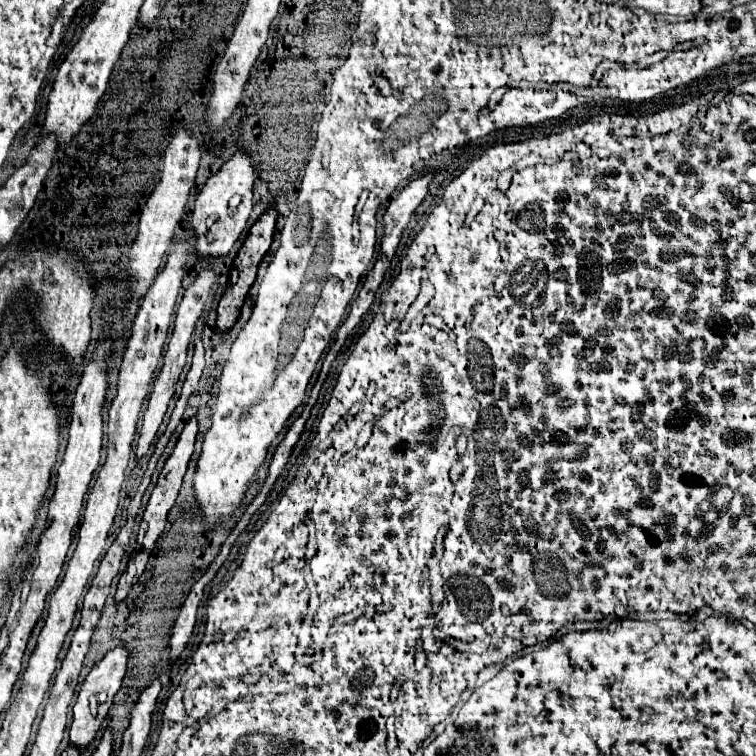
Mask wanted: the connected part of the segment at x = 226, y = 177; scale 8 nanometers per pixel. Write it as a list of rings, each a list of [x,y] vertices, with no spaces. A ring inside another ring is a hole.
[[[236,151],[232,155],[232,159],[228,163],[224,163],[224,167],[216,175],[212,175],[206,181],[206,185],[200,189],[200,193],[194,201],[190,221],[188,221],[188,229],[196,237],[194,253],[198,255],[198,259],[208,261],[208,259],[218,259],[218,257],[224,257],[224,255],[230,253],[230,249],[234,247],[234,243],[238,241],[238,237],[246,229],[248,217],[252,213],[252,185],[254,185],[254,179],[256,179],[256,173],[254,173],[250,157],[244,151]],[[234,195],[240,195],[242,203],[238,205],[236,213],[230,215],[228,203]]]

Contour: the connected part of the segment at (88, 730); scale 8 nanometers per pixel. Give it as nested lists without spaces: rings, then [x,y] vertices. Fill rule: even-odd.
[[[120,645],[120,647],[114,647],[112,651],[108,651],[104,655],[104,659],[100,659],[92,667],[92,671],[86,675],[82,689],[78,693],[78,701],[74,705],[74,721],[70,727],[70,745],[78,747],[80,751],[86,751],[94,743],[94,739],[102,727],[102,721],[106,719],[106,715],[114,703],[114,695],[120,689],[120,683],[126,673],[126,663],[128,663],[128,651],[126,651],[126,647]]]

